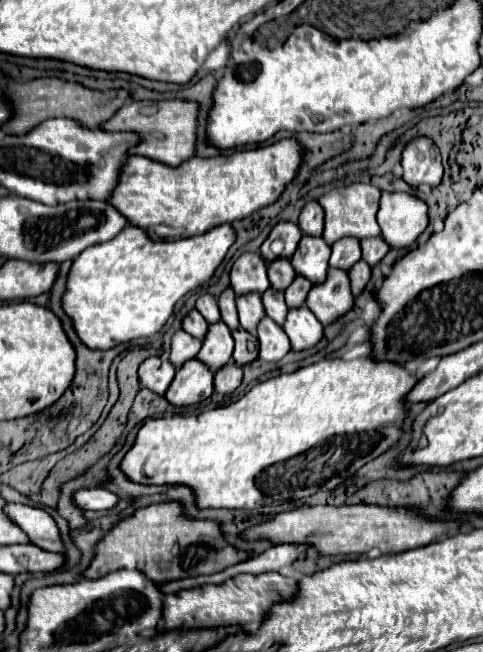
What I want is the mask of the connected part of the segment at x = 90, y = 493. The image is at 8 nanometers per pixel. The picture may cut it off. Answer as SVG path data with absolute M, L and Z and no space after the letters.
M78 489L72 495L72 503L82 509L112 509L118 503L118 497L106 489Z

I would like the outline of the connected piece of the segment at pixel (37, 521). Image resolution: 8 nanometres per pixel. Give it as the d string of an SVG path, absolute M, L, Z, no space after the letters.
M8 503L4 507L4 511L8 513L8 517L12 515L12 521L16 521L16 525L20 525L20 529L24 529L24 533L28 533L28 537L32 537L32 541L30 541L32 545L36 543L36 547L40 547L44 551L54 551L54 553L62 551L58 527L44 509Z

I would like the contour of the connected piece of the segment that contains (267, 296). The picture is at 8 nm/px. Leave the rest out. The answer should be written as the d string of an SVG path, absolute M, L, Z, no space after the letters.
M268 289L262 293L262 303L264 303L266 315L270 319L274 319L278 325L284 325L286 315L288 315L284 293L274 293L274 289Z

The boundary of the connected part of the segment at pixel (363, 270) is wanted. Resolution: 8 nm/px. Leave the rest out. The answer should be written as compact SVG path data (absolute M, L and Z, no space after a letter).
M362 259L348 271L350 281L352 281L352 293L354 293L354 297L360 295L362 289L366 287L366 283L368 283L368 279L370 279L370 271L372 271L372 269L370 269Z

